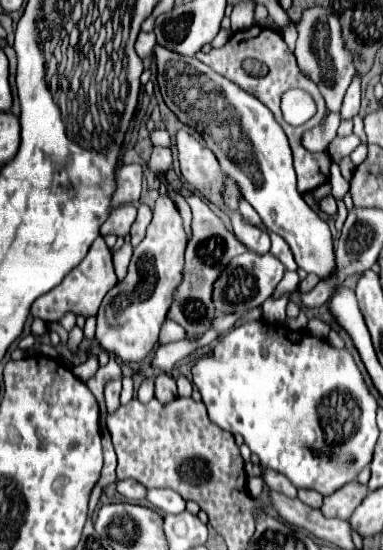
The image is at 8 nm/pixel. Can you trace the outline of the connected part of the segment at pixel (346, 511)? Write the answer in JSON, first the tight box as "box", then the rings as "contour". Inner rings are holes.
{"box":[321,482,367,520],"contour":[[[349,482],[343,488],[339,488],[335,494],[325,496],[325,502],[321,506],[321,512],[327,518],[341,518],[341,520],[349,520],[349,516],[353,514],[353,510],[363,502],[363,498],[367,496],[367,486],[359,484],[359,482]]]}

